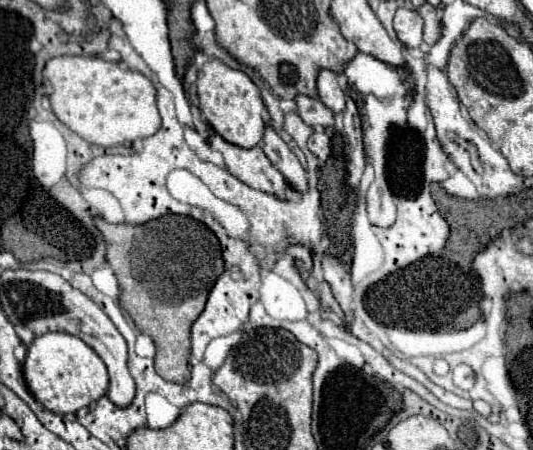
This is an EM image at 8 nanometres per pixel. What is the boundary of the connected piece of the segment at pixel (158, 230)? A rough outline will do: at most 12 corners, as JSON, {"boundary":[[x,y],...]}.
{"boundary":[[189,216],[95,226],[119,306],[189,380],[191,322],[223,272]]}

